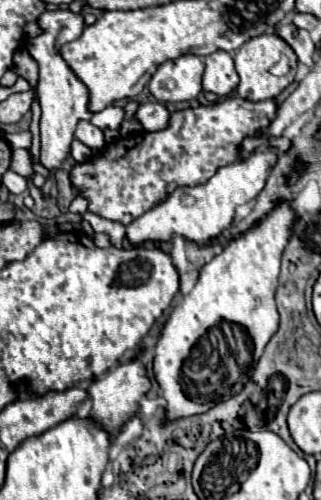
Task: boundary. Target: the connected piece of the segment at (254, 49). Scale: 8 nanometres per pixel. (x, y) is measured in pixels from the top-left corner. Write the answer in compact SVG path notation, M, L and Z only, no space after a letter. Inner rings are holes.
M269 33L269 35L259 35L259 37L253 37L249 39L247 43L243 43L237 51L235 51L235 69L237 69L237 75L239 75L239 87L237 87L237 93L247 99L247 101L263 101L263 99L273 99L277 97L285 87L289 87L293 83L293 77L295 77L295 67L297 67L297 57L295 53L289 49L289 45L275 33ZM281 53L289 53L289 73L287 75L273 75L269 69L279 61Z

